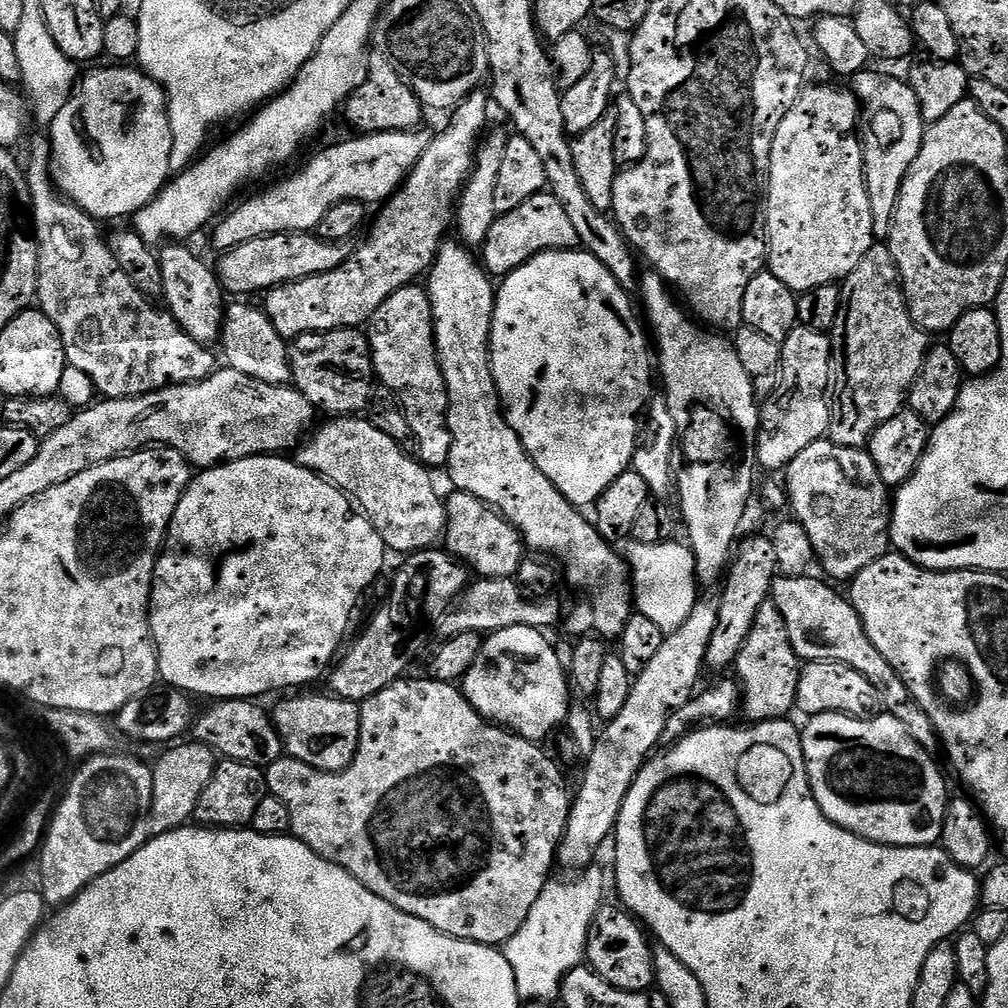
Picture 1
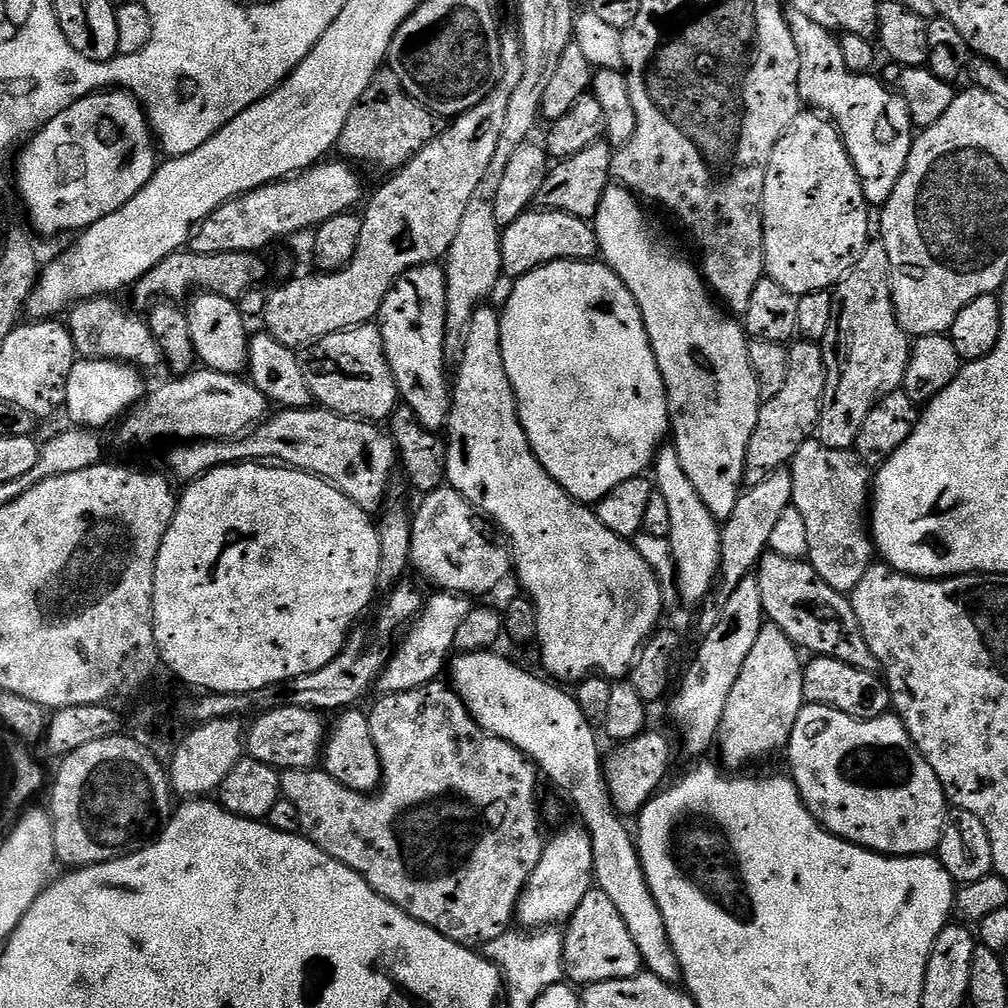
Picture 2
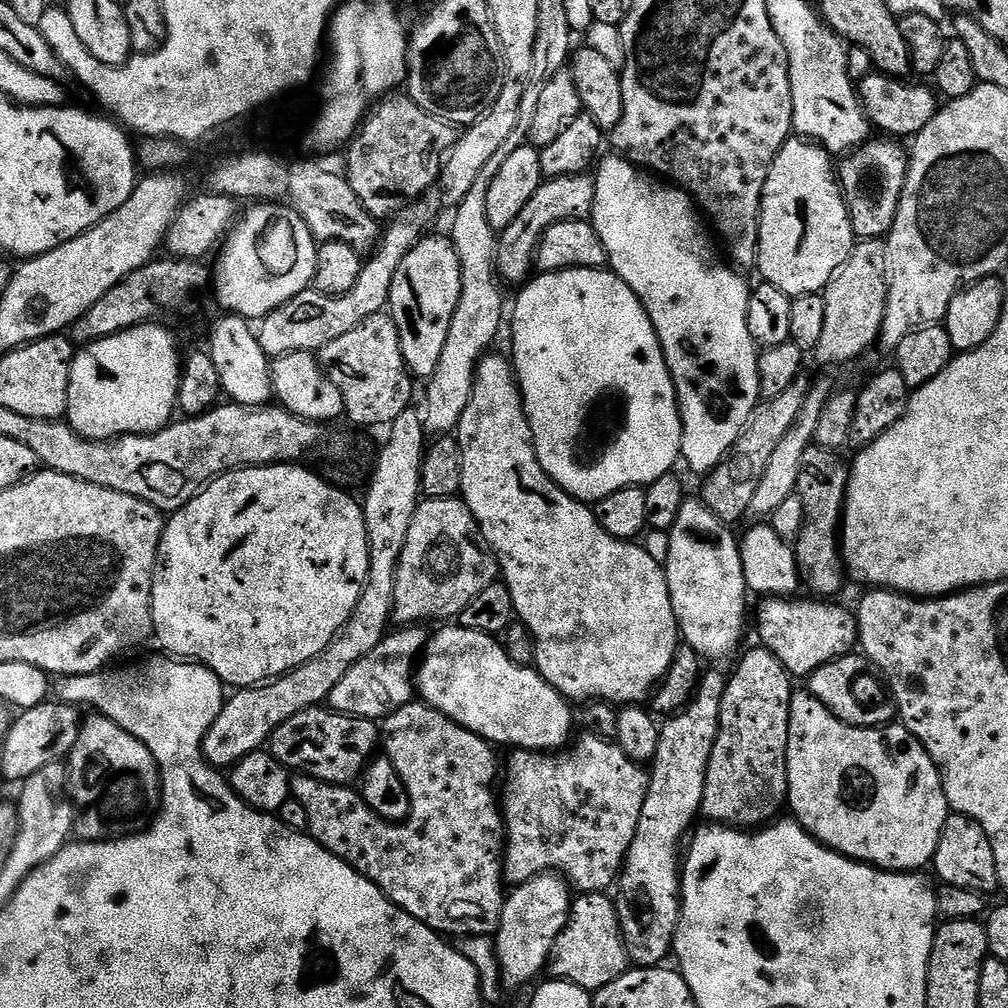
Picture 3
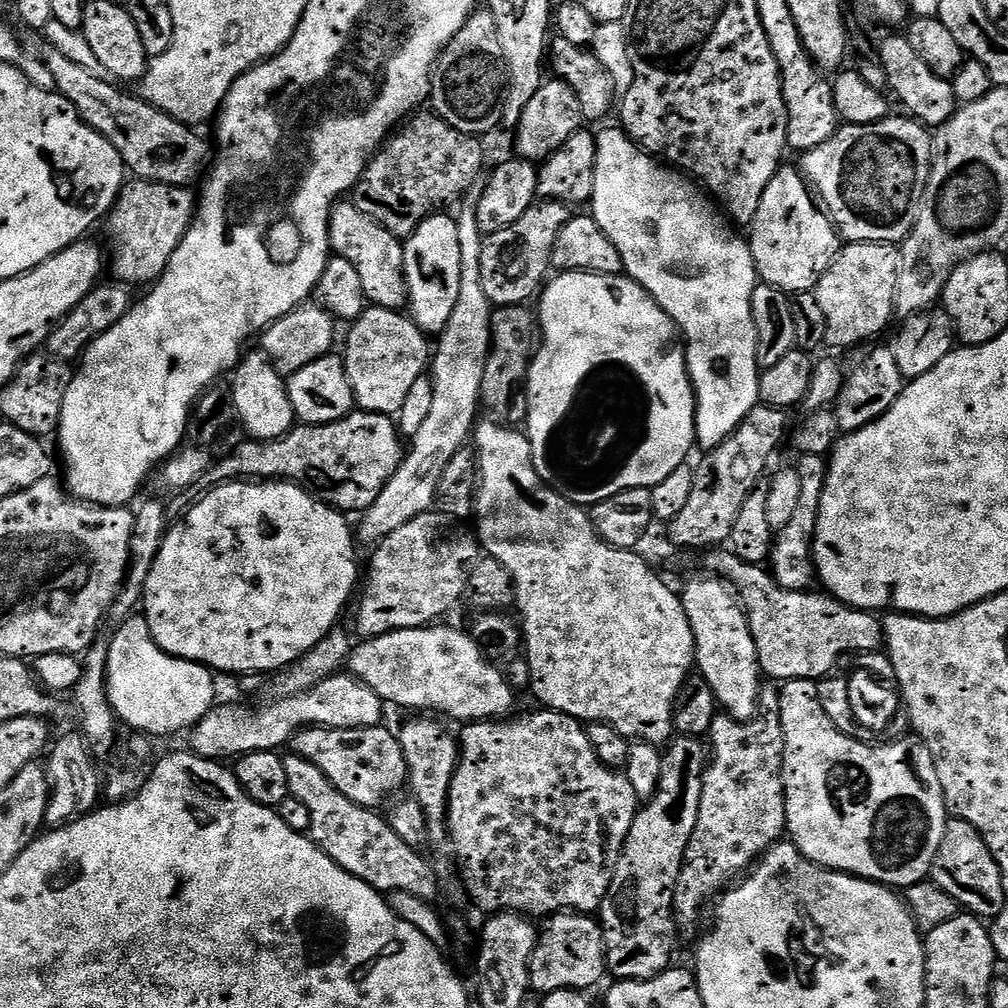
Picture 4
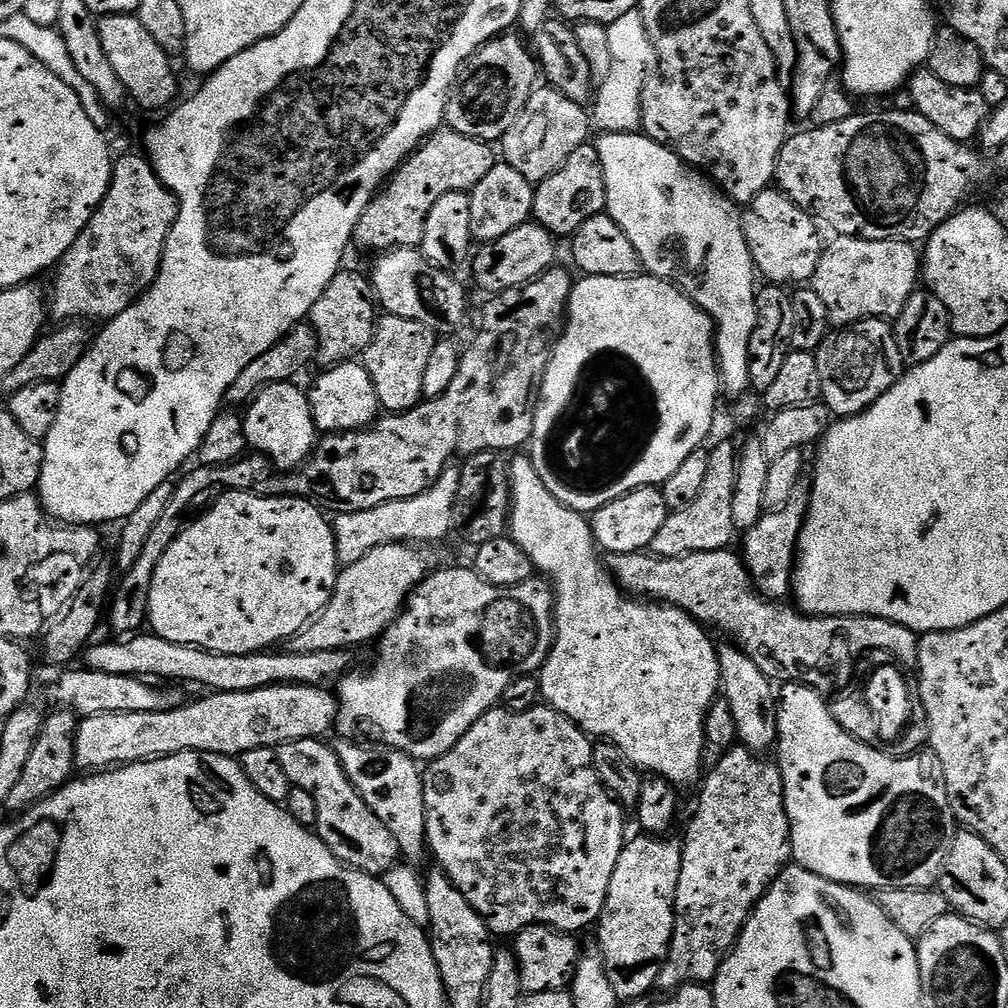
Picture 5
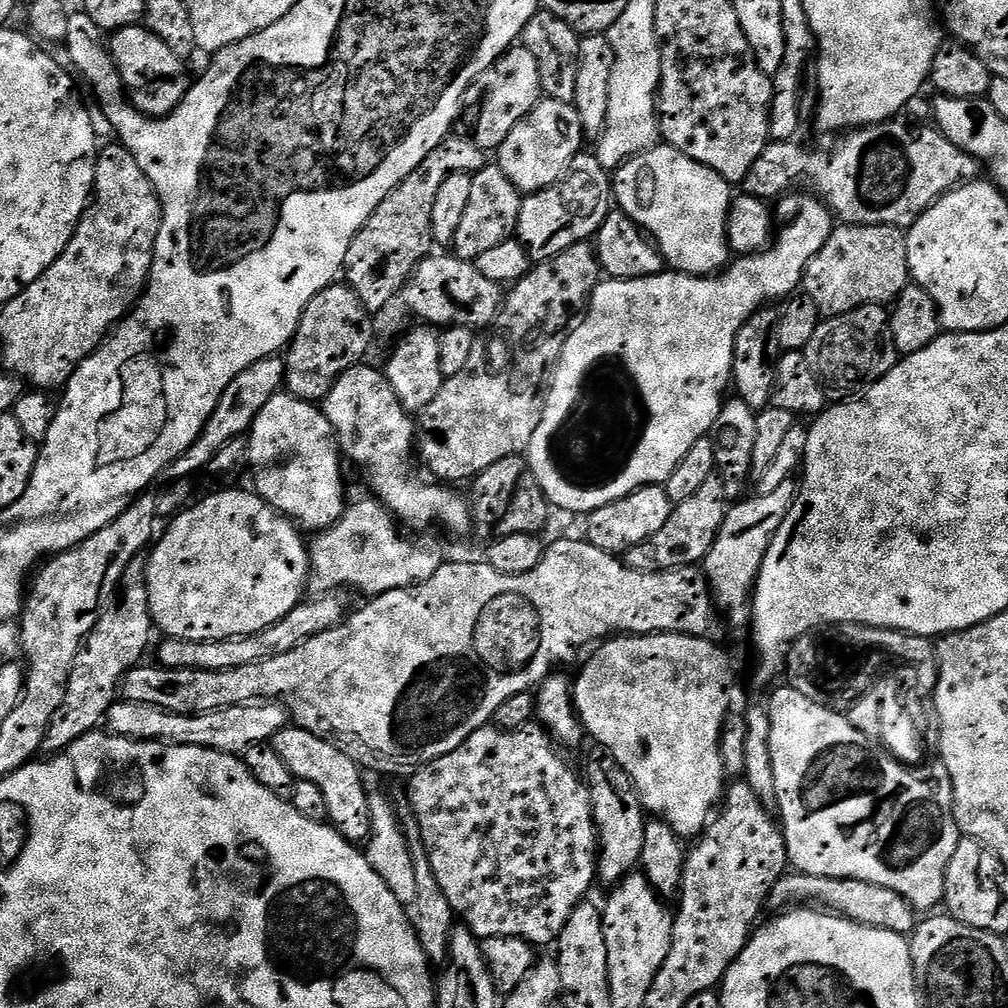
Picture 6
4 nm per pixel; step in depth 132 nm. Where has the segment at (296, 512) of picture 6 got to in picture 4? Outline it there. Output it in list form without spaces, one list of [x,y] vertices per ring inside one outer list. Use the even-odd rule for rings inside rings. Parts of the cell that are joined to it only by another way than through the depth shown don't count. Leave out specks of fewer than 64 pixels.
[[[249,351],[230,376],[236,415],[239,423],[241,425],[244,423],[244,428],[248,431],[245,433],[253,440],[283,438],[298,423],[296,411],[290,402],[288,385],[285,377],[281,376],[263,351],[255,351]]]

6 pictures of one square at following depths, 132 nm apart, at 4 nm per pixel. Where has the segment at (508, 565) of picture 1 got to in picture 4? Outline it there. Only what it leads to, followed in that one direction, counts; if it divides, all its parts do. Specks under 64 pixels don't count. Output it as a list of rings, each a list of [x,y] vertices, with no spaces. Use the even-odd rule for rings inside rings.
[[[433,510],[406,522],[394,534],[375,545],[372,556],[372,569],[368,572],[368,585],[356,612],[355,631],[361,637],[371,638],[390,634],[407,628],[427,628],[435,625],[439,616],[444,616],[459,600],[465,599],[470,582],[470,574],[476,563],[482,559],[482,545],[475,535],[467,532],[463,523],[439,510]]]

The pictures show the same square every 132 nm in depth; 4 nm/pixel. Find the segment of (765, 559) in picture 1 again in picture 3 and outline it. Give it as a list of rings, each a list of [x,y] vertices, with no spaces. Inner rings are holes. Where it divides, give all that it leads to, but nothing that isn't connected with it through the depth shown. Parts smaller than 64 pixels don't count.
[[[705,671],[700,678],[700,685],[692,701],[677,712],[667,717],[660,724],[658,754],[652,759],[648,777],[648,793],[642,806],[642,818],[638,818],[638,830],[634,842],[624,857],[624,867],[614,885],[616,914],[620,923],[624,946],[628,951],[629,961],[641,968],[655,968],[669,959],[676,939],[676,927],[680,921],[680,881],[678,873],[682,868],[682,844],[680,839],[689,835],[690,829],[701,815],[700,807],[706,790],[706,770],[714,742],[718,738],[718,722],[722,714],[722,698],[728,685],[728,676],[720,672]]]

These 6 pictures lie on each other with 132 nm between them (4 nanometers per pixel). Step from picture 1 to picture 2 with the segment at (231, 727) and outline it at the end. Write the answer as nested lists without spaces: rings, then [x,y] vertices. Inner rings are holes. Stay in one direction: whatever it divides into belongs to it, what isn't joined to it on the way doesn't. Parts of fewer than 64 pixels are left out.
[[[279,708],[261,712],[246,728],[246,752],[251,759],[270,764],[277,770],[315,769],[322,756],[326,739],[326,720],[311,708]]]

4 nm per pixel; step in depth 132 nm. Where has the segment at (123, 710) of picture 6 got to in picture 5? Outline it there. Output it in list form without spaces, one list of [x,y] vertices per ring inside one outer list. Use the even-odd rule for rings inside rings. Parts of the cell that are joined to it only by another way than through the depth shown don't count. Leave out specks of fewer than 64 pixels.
[[[271,684],[262,690],[249,692],[212,692],[201,700],[185,702],[165,712],[139,712],[138,714],[94,714],[83,717],[76,725],[76,766],[80,770],[107,770],[113,766],[141,764],[144,760],[157,760],[179,752],[209,752],[219,756],[239,758],[246,750],[258,746],[279,748],[286,742],[302,738],[324,738],[333,731],[338,711],[338,700],[324,686],[310,684]]]

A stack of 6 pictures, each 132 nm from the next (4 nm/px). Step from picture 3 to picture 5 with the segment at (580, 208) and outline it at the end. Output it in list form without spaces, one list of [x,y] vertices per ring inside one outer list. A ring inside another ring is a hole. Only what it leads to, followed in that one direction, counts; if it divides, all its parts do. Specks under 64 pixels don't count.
[[[535,222],[523,224],[518,226],[518,230],[510,230],[510,234],[502,234],[502,238],[489,244],[480,244],[475,249],[470,260],[472,276],[476,279],[477,286],[487,294],[521,288],[531,280],[538,279],[557,263],[556,244],[557,237],[550,230]]]

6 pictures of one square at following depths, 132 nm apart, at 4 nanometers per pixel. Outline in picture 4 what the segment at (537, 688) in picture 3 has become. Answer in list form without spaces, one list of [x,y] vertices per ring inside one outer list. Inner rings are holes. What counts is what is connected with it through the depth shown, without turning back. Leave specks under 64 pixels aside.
[[[407,628],[390,634],[364,638],[353,647],[346,668],[385,705],[397,704],[400,708],[433,708],[436,712],[445,712],[452,720],[471,722],[473,720],[499,720],[507,717],[512,708],[514,690],[508,685],[503,671],[495,668],[486,655],[485,649],[473,640],[467,631],[459,632],[456,628]]]

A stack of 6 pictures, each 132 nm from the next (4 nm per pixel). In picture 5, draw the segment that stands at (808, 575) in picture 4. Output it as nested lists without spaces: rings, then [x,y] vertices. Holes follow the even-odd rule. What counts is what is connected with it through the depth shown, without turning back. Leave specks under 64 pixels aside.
[[[798,486],[790,494],[790,502],[773,512],[765,511],[753,528],[743,533],[744,552],[742,559],[752,575],[756,591],[769,602],[780,602],[792,590],[792,569],[796,567],[796,543],[800,537],[800,528],[808,513],[810,492],[807,487]]]

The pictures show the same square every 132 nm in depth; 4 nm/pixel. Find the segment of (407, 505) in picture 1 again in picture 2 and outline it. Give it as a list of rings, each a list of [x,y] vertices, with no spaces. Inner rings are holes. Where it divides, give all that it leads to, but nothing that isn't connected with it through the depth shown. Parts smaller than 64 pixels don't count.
[[[309,406],[306,408],[285,408],[271,413],[263,422],[256,425],[247,434],[231,440],[194,440],[180,442],[168,452],[168,468],[177,481],[191,482],[199,480],[207,472],[212,472],[221,464],[243,464],[245,462],[279,462],[281,465],[296,468],[300,472],[309,472],[318,476],[342,494],[350,497],[365,512],[375,513],[375,508],[384,504],[384,495],[388,492],[388,483],[392,480],[392,471],[397,471],[398,457],[396,443],[387,431],[379,432],[375,423],[367,420],[353,420],[350,416],[339,416],[327,408]]]

